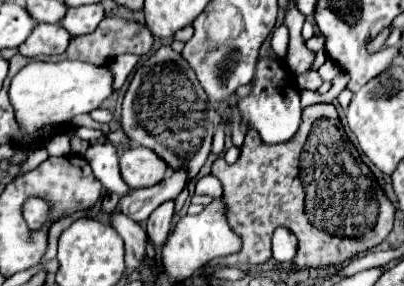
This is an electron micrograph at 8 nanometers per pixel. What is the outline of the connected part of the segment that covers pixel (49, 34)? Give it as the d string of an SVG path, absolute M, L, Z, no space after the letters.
M38 24L38 26L34 28L34 32L28 36L28 40L18 46L18 52L20 52L22 56L26 56L26 58L34 58L34 56L38 56L38 54L42 54L42 56L56 56L56 54L62 54L62 52L68 48L70 38L72 38L72 36L70 36L70 34L66 32L66 28L62 28L60 24Z

